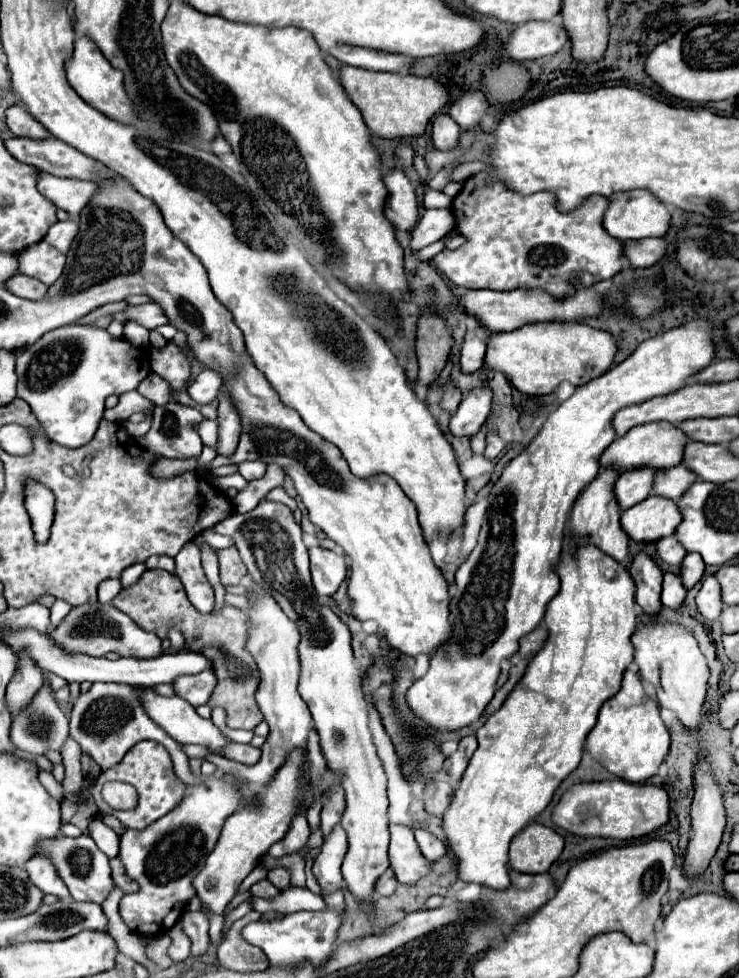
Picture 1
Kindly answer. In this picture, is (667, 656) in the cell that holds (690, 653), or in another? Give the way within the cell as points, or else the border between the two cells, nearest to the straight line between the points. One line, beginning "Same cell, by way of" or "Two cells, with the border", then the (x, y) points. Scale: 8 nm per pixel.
Same cell, by way of (688, 655)

